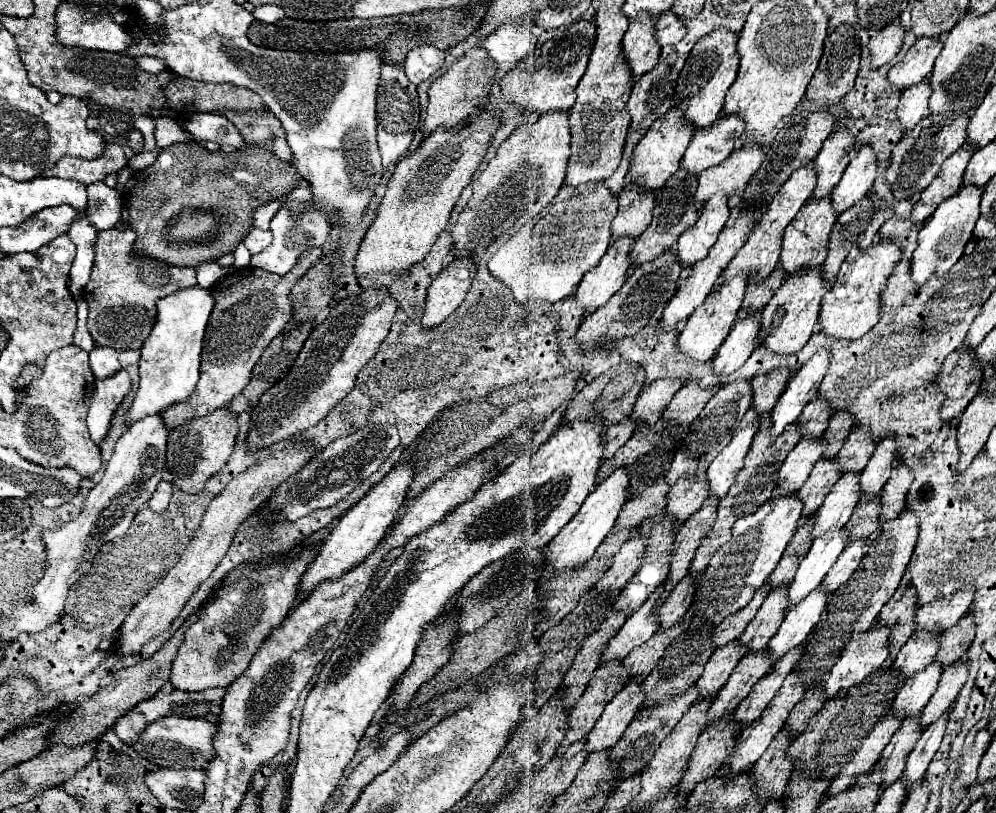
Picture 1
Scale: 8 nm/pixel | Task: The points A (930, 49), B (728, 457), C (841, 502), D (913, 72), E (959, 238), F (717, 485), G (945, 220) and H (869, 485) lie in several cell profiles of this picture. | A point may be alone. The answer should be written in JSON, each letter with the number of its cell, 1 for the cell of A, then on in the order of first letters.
{"A":1,"B":2,"C":3,"D":1,"E":4,"F":2,"G":4,"H":5}

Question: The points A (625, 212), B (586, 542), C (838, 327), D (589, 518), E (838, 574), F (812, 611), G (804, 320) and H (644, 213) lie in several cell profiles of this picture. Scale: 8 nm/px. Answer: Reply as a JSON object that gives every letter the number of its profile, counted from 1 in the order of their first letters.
{"A":1,"B":2,"C":3,"D":2,"E":4,"F":5,"G":6,"H":1}

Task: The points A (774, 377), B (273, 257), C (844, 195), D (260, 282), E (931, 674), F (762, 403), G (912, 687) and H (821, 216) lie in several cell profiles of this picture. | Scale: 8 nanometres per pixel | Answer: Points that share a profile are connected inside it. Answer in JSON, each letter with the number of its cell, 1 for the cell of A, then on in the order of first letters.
{"A":1,"B":2,"C":3,"D":4,"E":5,"F":1,"G":5,"H":6}

